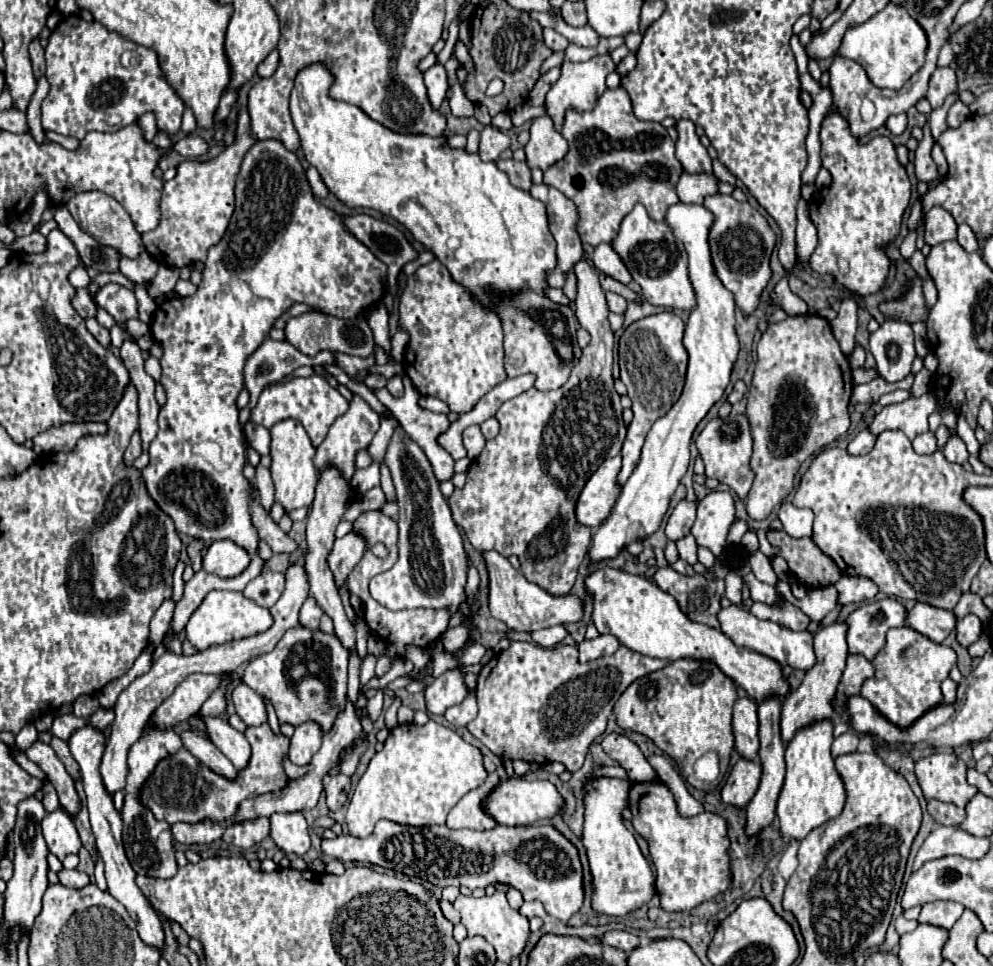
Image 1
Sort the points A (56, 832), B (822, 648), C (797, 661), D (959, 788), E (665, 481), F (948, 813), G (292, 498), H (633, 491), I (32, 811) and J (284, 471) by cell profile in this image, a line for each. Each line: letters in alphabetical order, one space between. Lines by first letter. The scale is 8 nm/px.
A
B
C
D
E H
F
G J
I

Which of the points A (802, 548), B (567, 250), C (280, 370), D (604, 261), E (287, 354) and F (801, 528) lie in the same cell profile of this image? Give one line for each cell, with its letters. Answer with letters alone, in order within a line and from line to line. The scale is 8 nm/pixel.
A
B
C E
D
F

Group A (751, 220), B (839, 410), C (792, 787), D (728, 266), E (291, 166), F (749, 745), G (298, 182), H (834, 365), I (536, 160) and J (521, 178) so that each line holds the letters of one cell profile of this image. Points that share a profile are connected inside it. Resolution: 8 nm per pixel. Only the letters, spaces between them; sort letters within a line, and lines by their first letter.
A D
B H
C
E G
F
I
J

